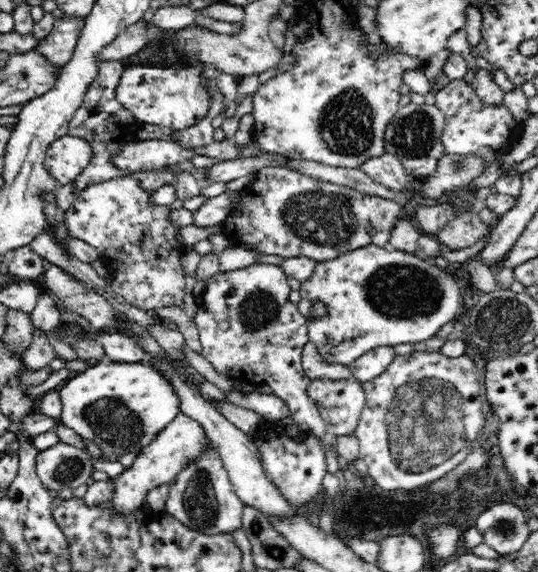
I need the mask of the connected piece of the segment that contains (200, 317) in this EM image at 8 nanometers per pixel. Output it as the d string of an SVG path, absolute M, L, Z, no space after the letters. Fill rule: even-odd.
M258 263L241 270L218 272L209 280L203 293L197 299L197 313L194 322L199 332L205 359L208 359L219 372L235 379L254 385L267 384L277 397L285 401L290 417L310 436L322 437L326 431L325 422L319 414L316 403L308 396L309 378L301 366L301 349L309 341L308 324L327 314L327 305L323 301L315 301L311 305L311 313L304 316L298 305L289 300L291 287L288 284L285 270L277 265Z

